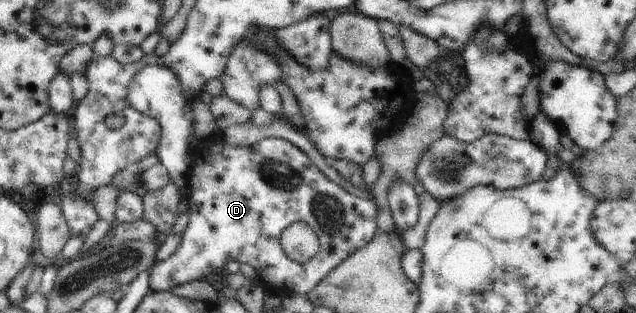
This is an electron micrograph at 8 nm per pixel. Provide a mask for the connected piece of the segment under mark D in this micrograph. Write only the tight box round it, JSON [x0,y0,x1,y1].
[149,137,378,296]

